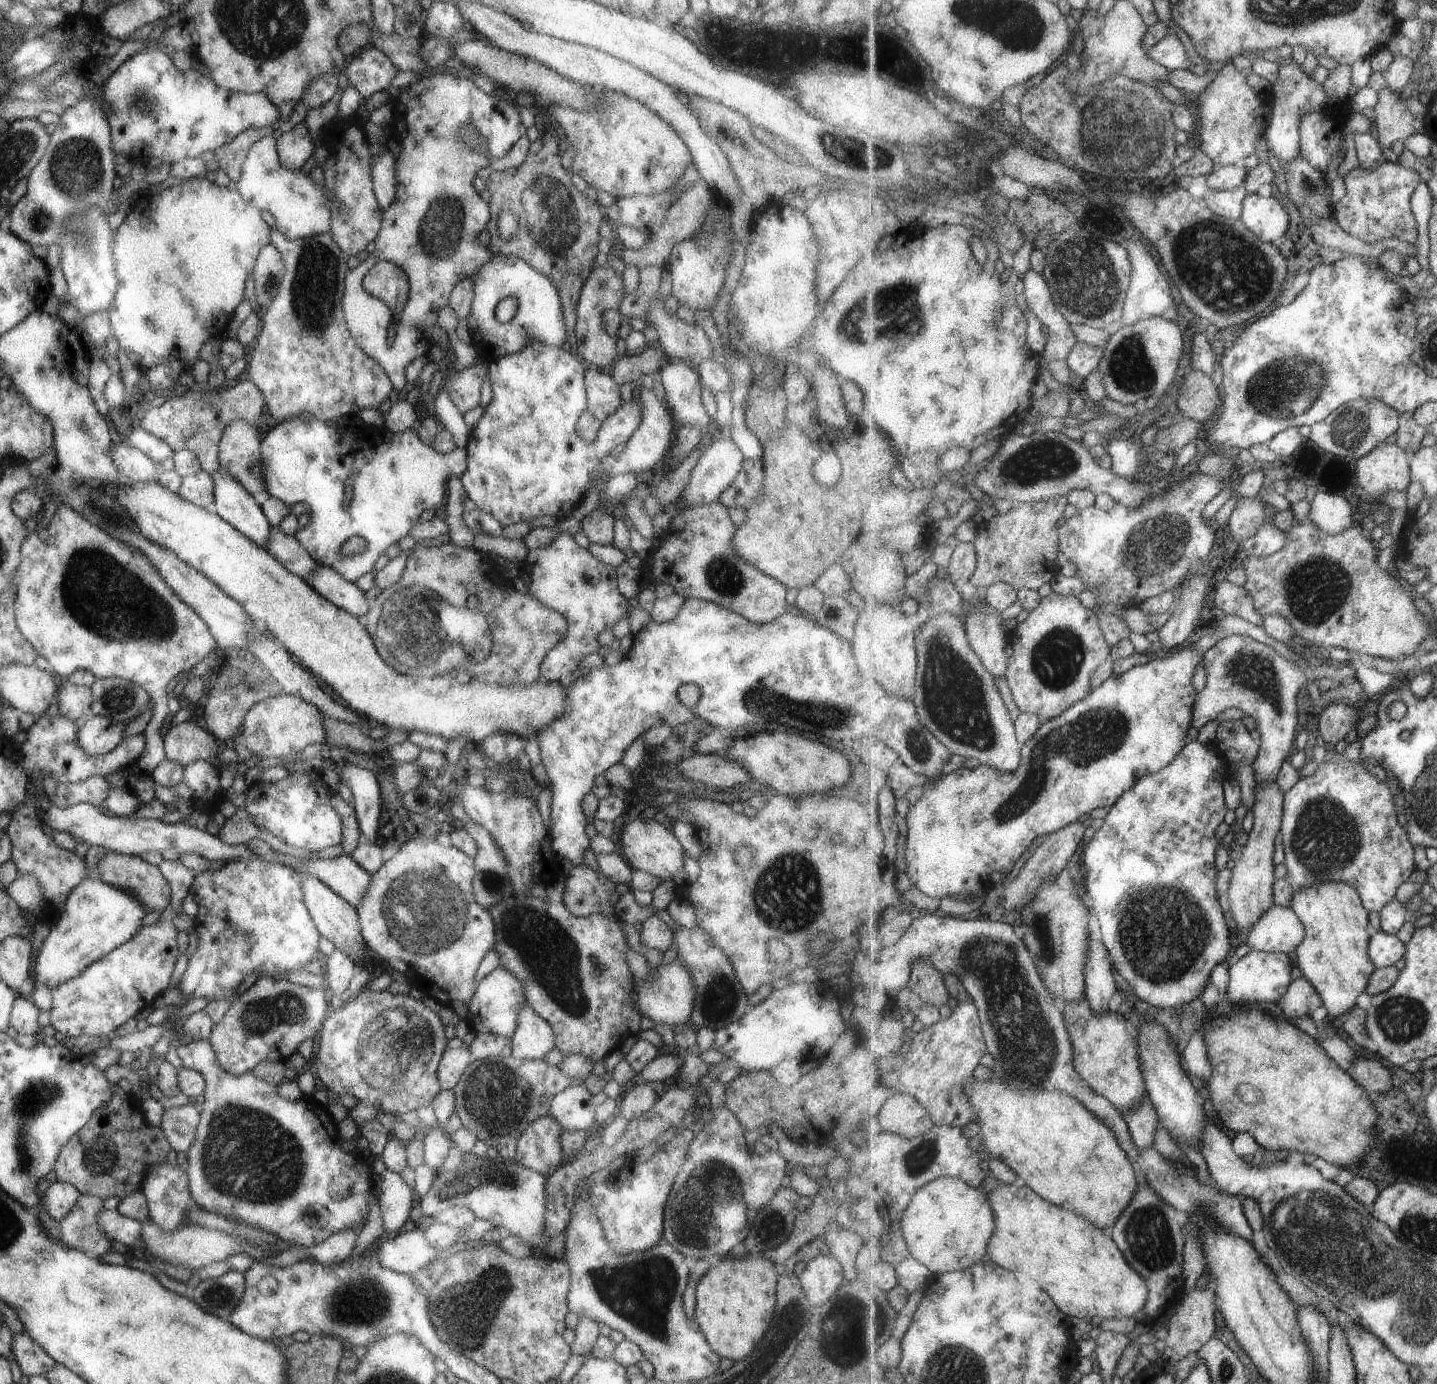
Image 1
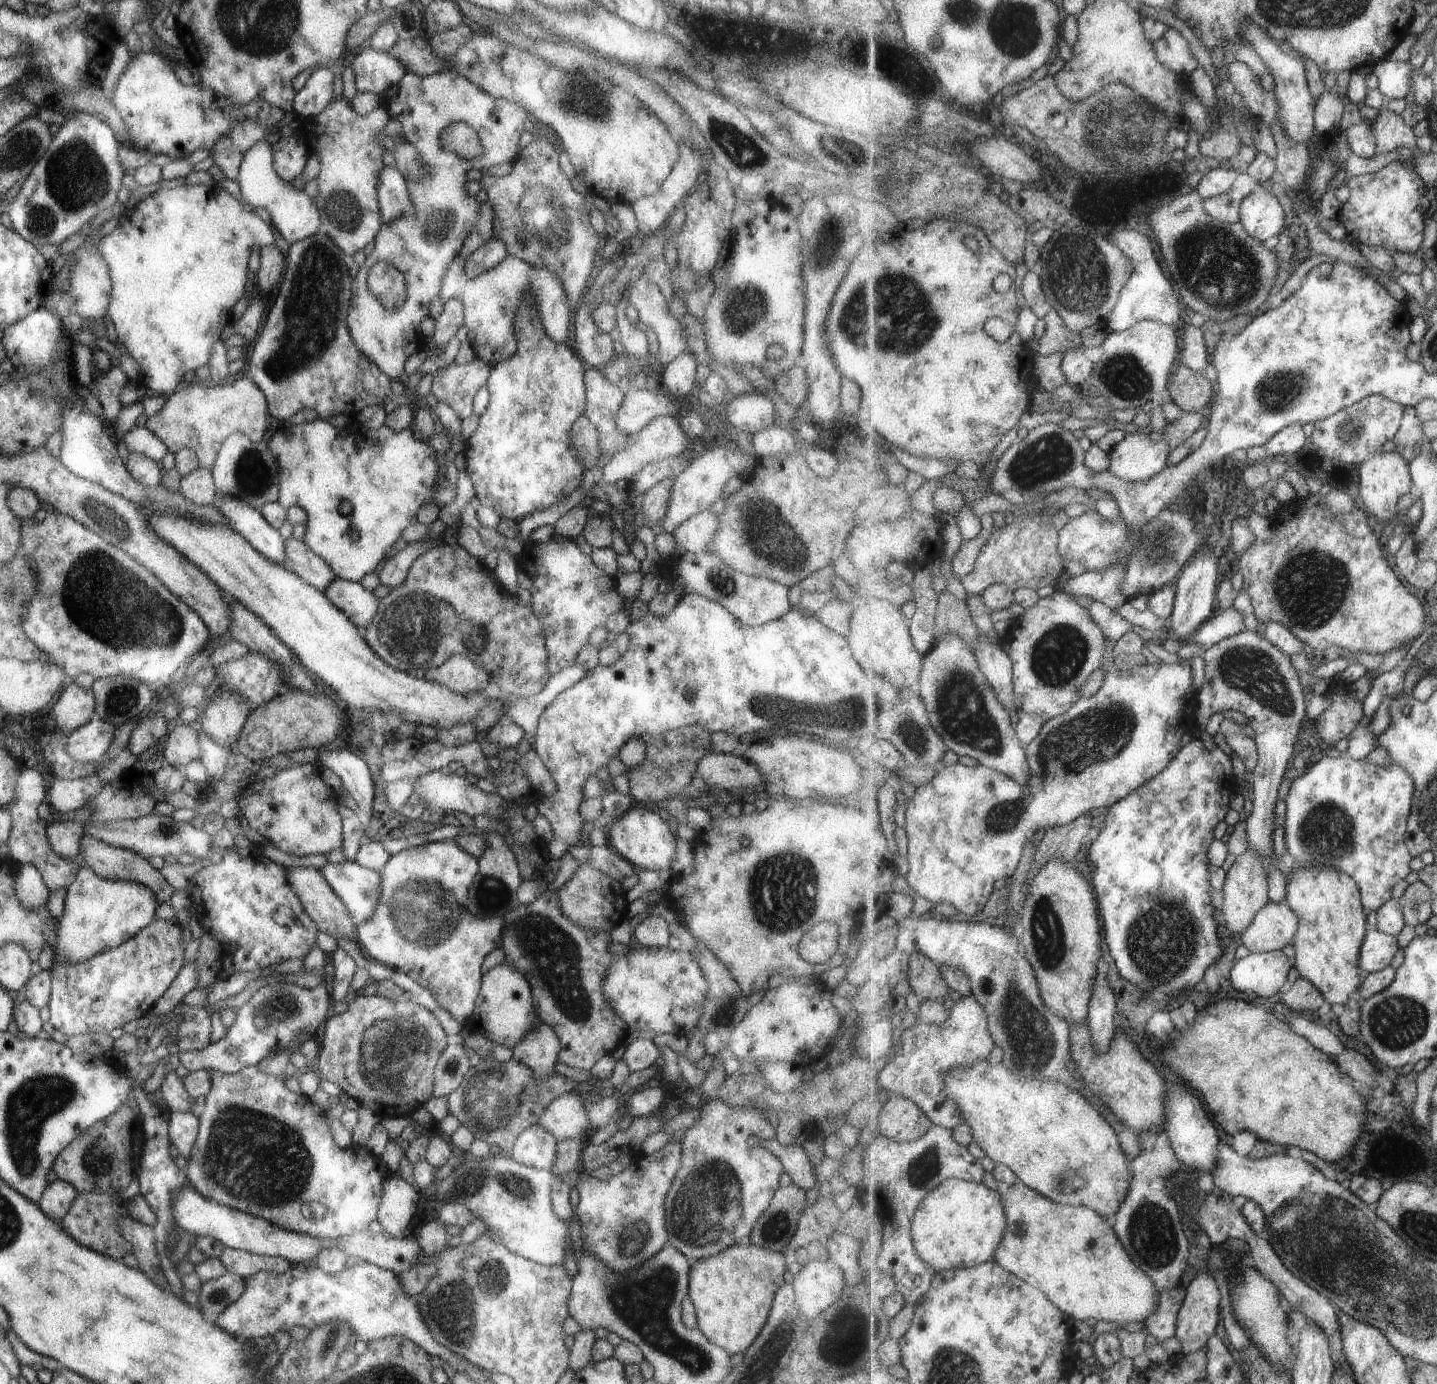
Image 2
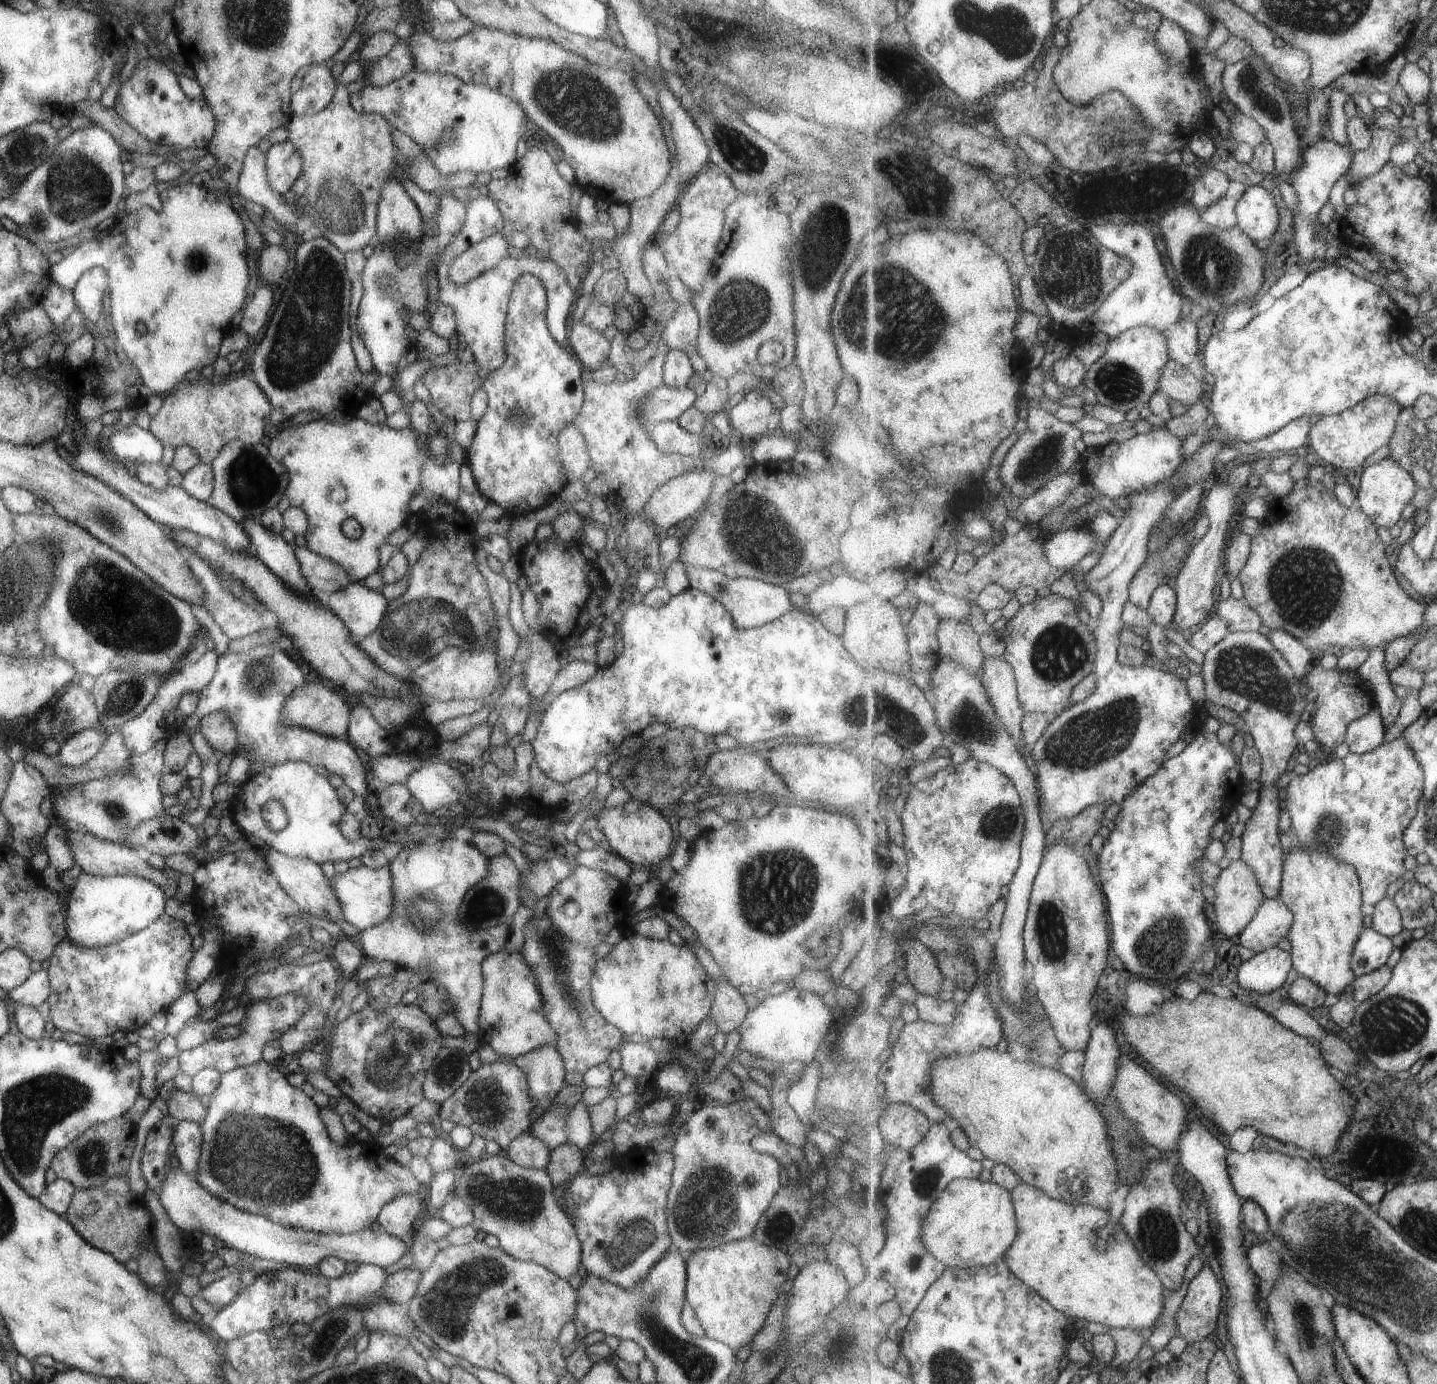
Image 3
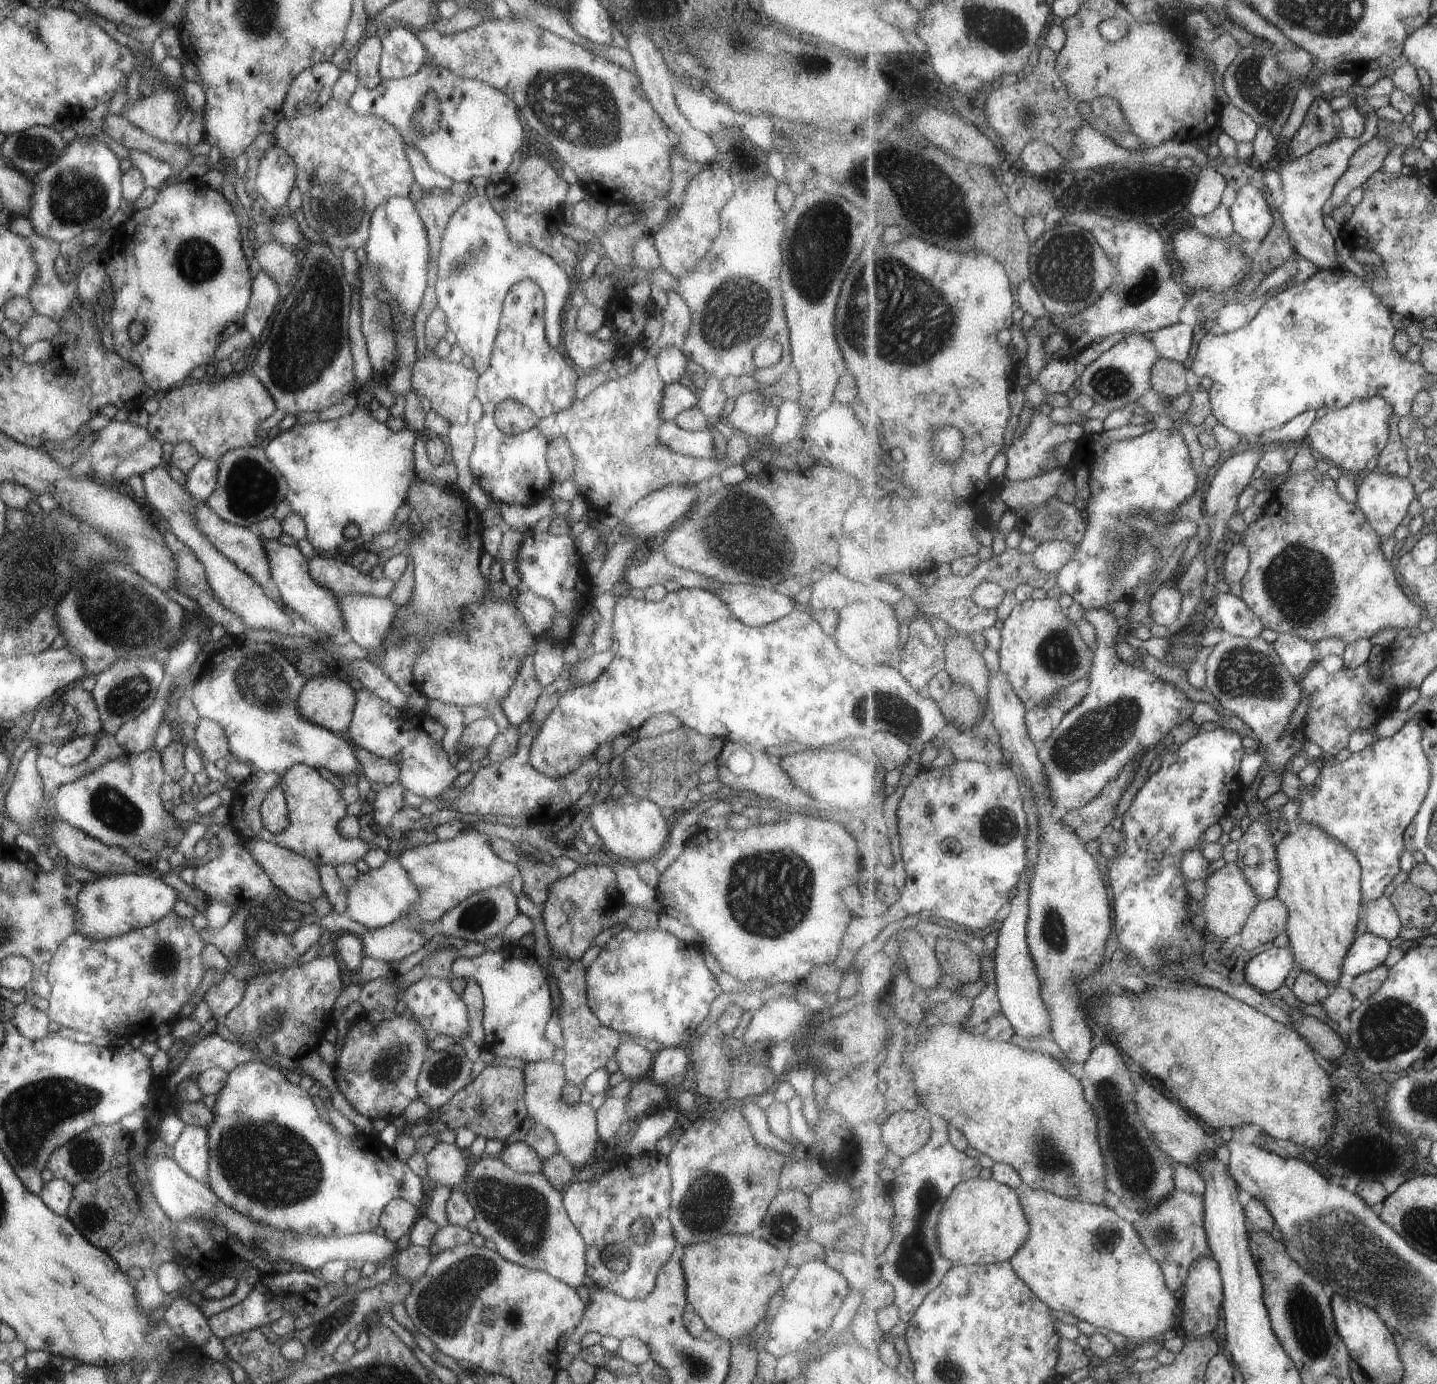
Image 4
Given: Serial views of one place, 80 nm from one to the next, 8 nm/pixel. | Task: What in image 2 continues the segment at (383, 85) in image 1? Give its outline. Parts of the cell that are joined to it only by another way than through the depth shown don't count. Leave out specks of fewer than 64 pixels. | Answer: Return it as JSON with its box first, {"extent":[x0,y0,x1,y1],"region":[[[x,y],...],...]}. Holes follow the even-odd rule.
{"extent":[348,47,406,94],"region":[[[365,47],[349,57],[348,65],[355,68],[354,85],[357,93],[383,94],[406,72],[404,66],[391,55]]]}

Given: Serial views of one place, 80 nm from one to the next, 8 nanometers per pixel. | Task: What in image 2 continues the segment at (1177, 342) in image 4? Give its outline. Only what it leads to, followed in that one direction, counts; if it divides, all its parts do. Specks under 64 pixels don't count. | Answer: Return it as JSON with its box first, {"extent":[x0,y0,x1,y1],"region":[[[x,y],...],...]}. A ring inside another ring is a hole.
{"extent":[1180,322,1212,370],"region":[[[1187,322],[1180,325],[1181,337],[1181,362],[1193,370],[1207,368],[1211,364],[1212,356],[1205,346],[1205,336],[1201,328],[1195,328],[1193,324],[1187,326]]]}

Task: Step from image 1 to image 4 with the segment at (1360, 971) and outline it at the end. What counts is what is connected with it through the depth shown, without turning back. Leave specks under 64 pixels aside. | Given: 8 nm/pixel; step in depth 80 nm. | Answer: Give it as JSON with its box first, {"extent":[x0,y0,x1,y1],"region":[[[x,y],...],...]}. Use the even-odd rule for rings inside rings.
{"extent":[1278,822,1362,986],"region":[[[1300,822],[1295,834],[1279,836],[1280,885],[1278,897],[1287,905],[1290,920],[1287,935],[1297,970],[1314,974],[1337,986],[1344,974],[1344,962],[1357,938],[1362,897],[1362,864],[1358,856],[1319,827]]]}

